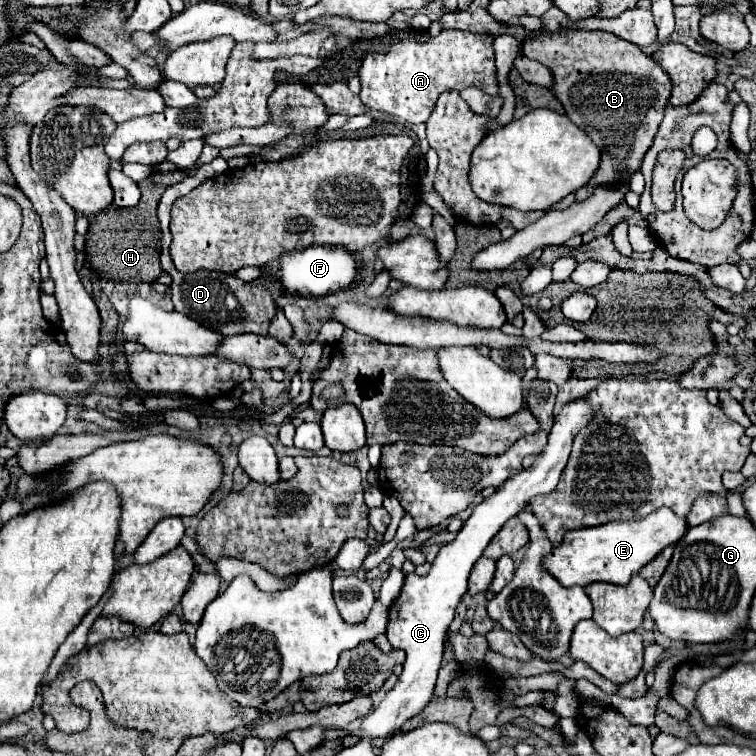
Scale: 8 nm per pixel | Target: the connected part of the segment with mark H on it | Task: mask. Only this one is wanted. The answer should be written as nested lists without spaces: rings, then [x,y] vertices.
[[[173,171],[169,175],[153,173],[137,183],[141,189],[141,201],[135,207],[121,209],[111,205],[91,219],[85,235],[85,255],[97,275],[113,283],[153,283],[163,273],[159,263],[161,231],[157,219],[157,205],[163,191],[179,183],[183,177],[185,175],[179,171]]]

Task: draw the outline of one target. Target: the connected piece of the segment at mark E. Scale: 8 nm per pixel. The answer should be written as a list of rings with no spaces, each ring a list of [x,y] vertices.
[[[659,507],[639,521],[609,521],[599,527],[567,531],[563,545],[555,547],[553,553],[543,559],[543,565],[565,587],[585,587],[595,581],[627,585],[631,575],[639,573],[639,569],[653,561],[665,547],[675,545],[687,529],[689,523],[685,517],[677,517],[671,509]]]

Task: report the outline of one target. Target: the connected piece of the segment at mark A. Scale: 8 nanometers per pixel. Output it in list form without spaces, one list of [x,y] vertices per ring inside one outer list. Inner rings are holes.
[[[443,29],[437,37],[427,41],[417,41],[415,37],[397,41],[387,53],[369,53],[363,59],[359,69],[359,79],[363,77],[359,97],[375,111],[421,123],[429,117],[439,93],[443,91],[477,87],[487,95],[497,95],[499,83],[491,43],[491,35],[477,35],[459,29]]]

